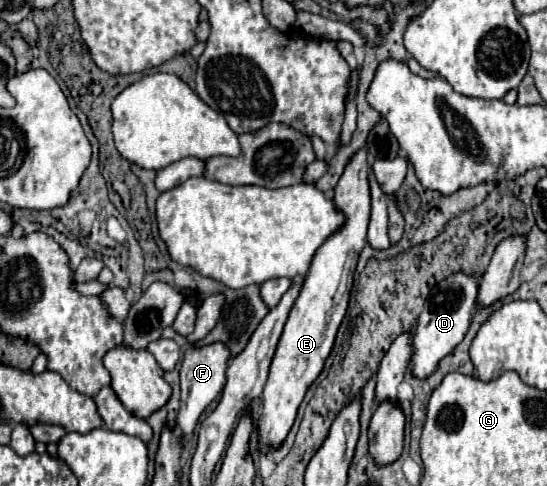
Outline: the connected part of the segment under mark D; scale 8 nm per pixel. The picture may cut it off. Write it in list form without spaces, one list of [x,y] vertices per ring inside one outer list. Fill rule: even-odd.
[[[456,272],[430,290],[430,296],[418,318],[416,334],[412,338],[412,346],[414,346],[412,372],[414,372],[414,376],[428,378],[436,370],[436,364],[448,352],[452,352],[452,348],[456,348],[456,344],[460,344],[460,340],[464,338],[464,334],[468,332],[470,322],[472,322],[472,312],[474,312],[474,306],[478,300],[478,288],[480,288],[480,280],[474,274]]]

